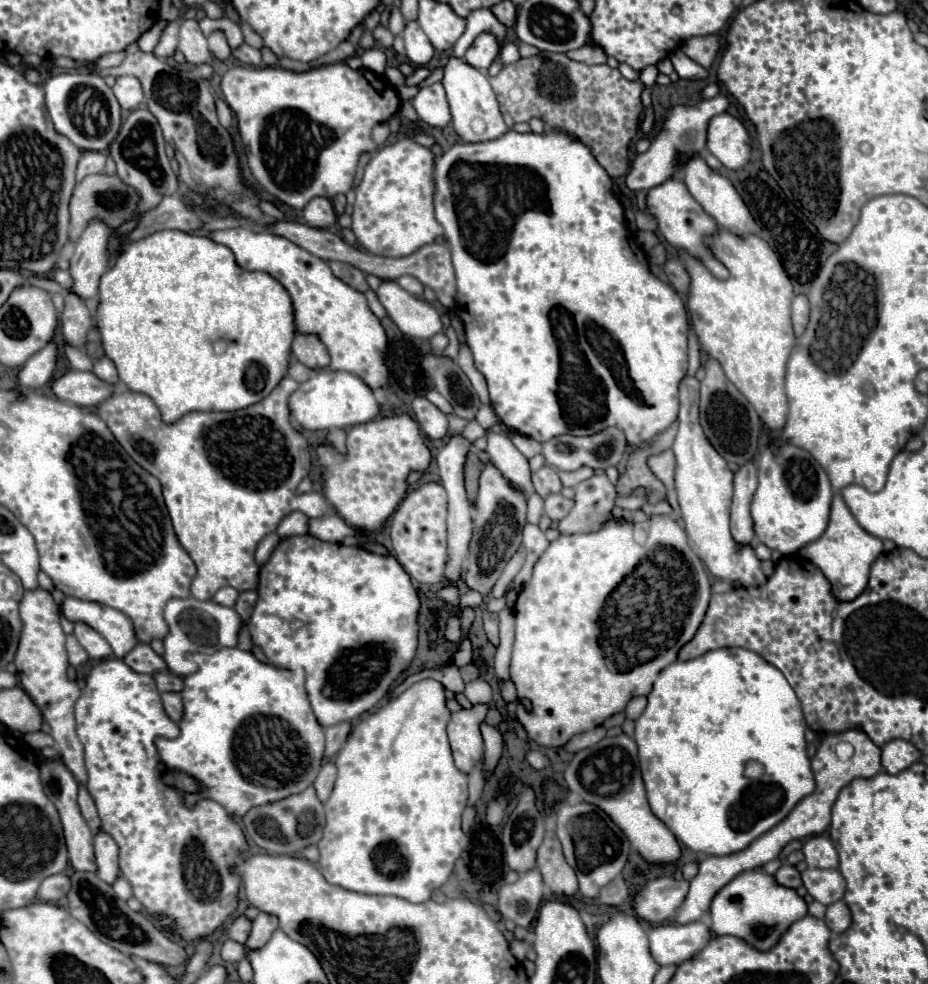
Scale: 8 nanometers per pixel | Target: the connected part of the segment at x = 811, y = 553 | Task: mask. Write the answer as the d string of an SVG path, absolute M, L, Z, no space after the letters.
M834 494L834 498L832 498L830 522L828 522L828 528L824 530L824 534L800 550L800 554L806 560L814 562L824 572L824 576L832 582L832 592L838 600L854 600L866 588L870 566L880 552L882 552L882 540L868 534L856 522L856 518L848 510L848 506L840 494Z

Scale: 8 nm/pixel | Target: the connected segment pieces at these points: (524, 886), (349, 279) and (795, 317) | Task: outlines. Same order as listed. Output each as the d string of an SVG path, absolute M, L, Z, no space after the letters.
M538 870L522 874L514 884L506 884L498 892L498 912L502 918L512 920L516 926L528 928L536 918L544 898L544 884Z
M328 262L328 266L332 268L334 276L340 278L344 284L356 288L358 292L368 292L368 282L366 282L366 274L360 272L358 268L352 268L350 264L344 264L344 262Z
M796 296L792 302L792 324L794 324L794 334L802 336L806 324L808 324L808 298L806 296Z

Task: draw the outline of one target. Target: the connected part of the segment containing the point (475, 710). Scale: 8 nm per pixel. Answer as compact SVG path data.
M474 704L468 710L452 712L446 726L454 764L460 772L470 774L470 770L482 760L482 736L480 724L484 722L488 710L494 704Z

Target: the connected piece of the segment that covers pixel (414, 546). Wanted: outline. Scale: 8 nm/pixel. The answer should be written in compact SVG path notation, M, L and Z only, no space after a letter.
M430 482L410 492L392 514L390 538L394 556L402 568L420 584L442 584L444 564L448 564L446 550L446 492L440 484Z

